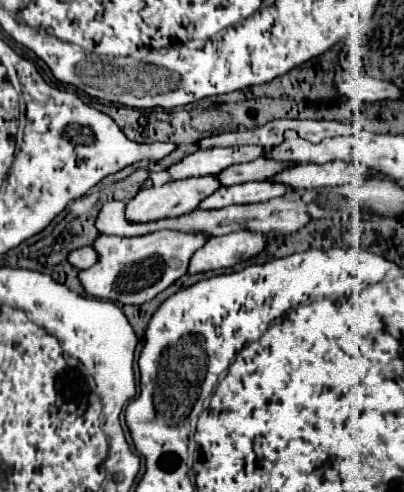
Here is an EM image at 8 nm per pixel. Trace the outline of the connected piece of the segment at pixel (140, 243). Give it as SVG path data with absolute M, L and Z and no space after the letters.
M154 231L140 237L112 237L100 235L94 241L94 249L100 259L96 267L80 271L80 281L84 289L100 299L110 299L124 305L140 305L154 299L160 291L170 287L176 279L188 273L192 255L206 243L208 237L202 231Z

